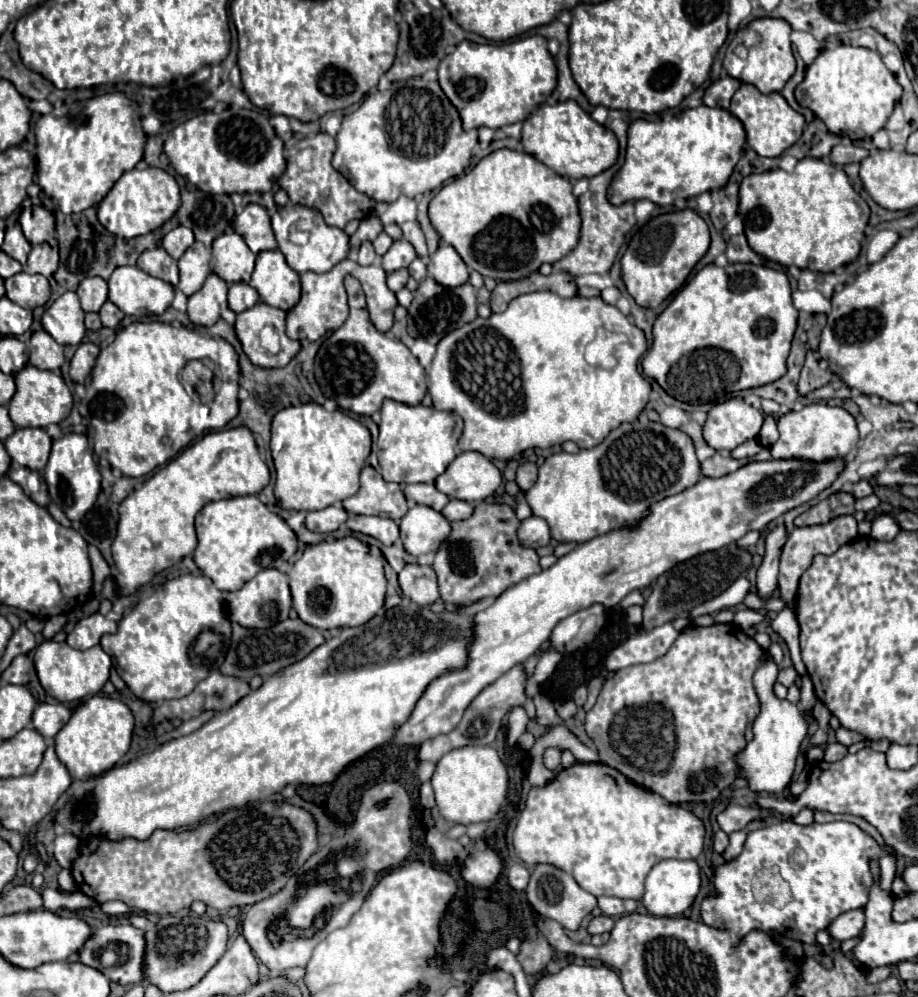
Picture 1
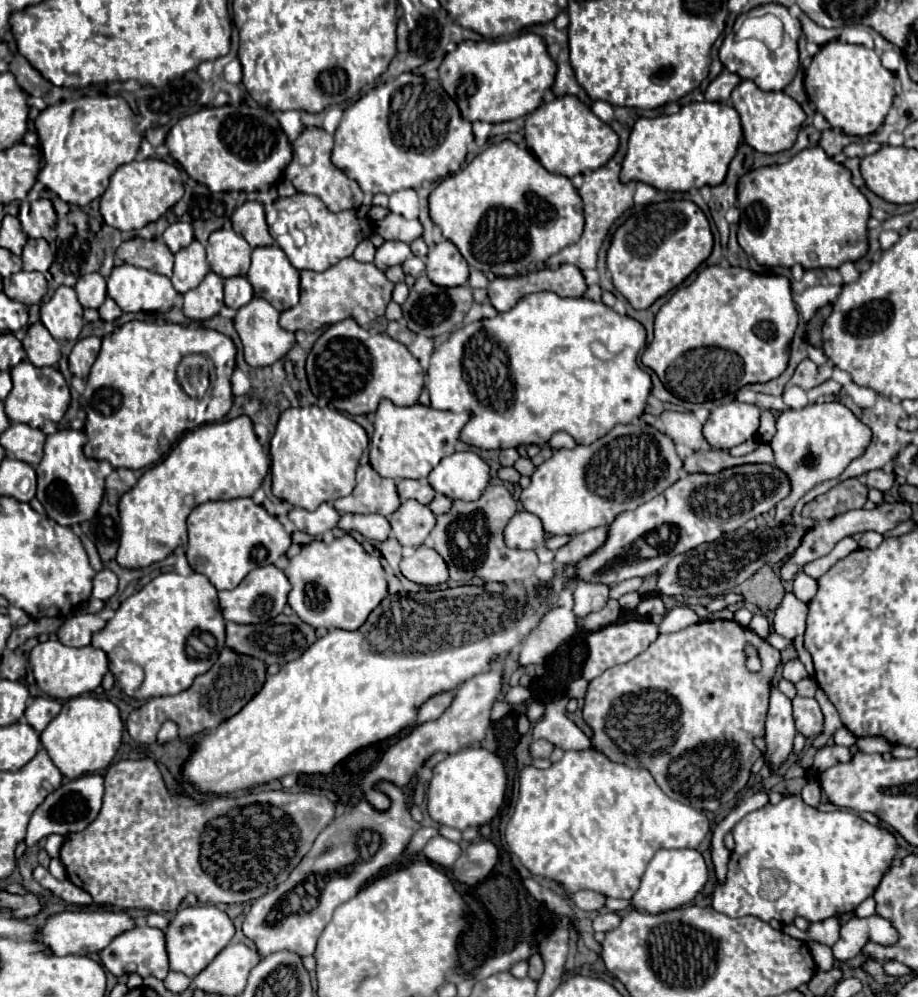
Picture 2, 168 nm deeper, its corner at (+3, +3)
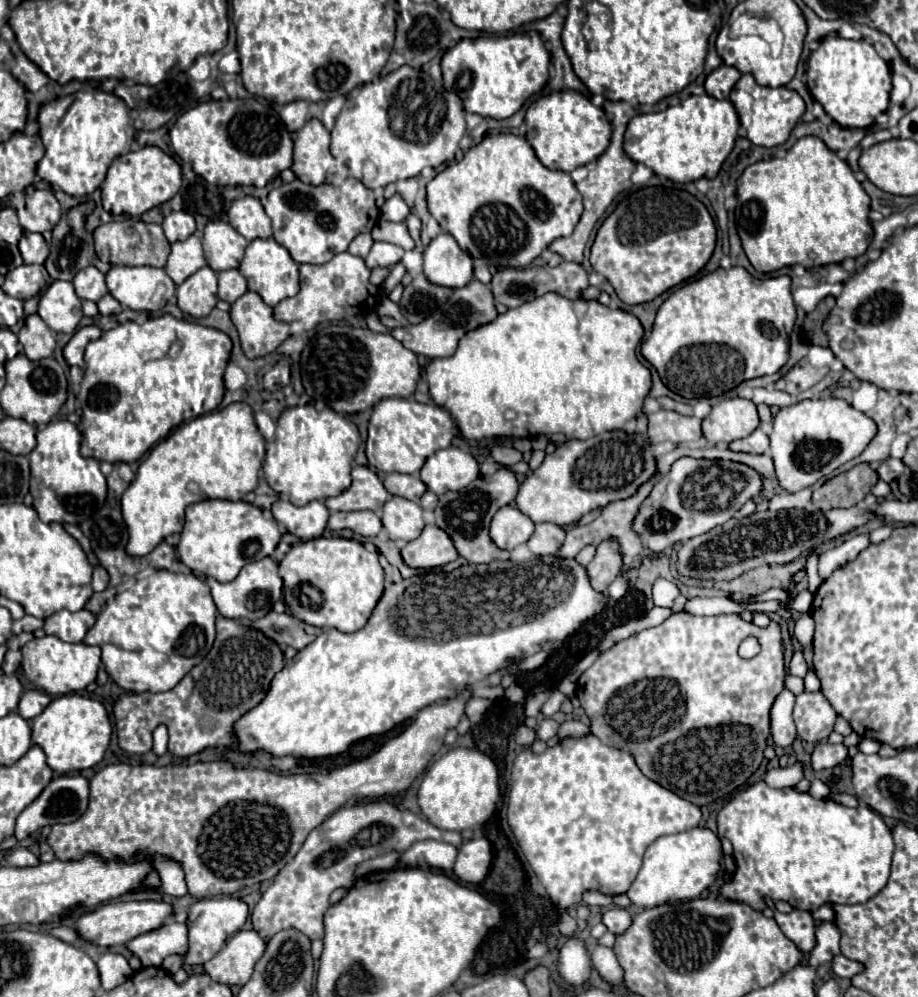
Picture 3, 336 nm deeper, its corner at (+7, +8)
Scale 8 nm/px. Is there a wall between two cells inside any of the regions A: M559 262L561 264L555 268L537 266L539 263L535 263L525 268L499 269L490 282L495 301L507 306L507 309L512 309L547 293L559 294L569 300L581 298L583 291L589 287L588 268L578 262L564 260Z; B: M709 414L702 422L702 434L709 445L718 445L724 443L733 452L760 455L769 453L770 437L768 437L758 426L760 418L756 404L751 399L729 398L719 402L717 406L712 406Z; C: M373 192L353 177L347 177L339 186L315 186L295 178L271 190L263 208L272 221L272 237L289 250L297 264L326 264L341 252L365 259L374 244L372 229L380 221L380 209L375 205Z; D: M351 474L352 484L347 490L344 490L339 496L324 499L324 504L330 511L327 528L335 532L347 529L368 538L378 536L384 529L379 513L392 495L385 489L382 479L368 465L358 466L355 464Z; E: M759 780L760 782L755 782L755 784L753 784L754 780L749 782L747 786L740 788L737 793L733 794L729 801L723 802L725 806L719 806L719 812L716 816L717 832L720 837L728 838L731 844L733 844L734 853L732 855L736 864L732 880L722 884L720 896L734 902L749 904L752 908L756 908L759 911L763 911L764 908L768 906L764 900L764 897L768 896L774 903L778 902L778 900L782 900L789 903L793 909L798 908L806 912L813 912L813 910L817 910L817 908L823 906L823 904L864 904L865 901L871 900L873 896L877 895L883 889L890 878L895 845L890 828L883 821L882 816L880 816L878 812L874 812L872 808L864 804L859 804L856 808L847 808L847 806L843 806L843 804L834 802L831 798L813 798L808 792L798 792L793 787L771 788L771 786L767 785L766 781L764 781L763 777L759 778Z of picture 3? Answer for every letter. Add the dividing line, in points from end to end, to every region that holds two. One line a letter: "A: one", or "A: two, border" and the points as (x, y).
A: one
B: two, border (757, 426), (752, 432), (734, 439), (727, 445)
C: two, border (371, 233), (359, 233), (348, 244), (346, 251)
D: two, border (330, 512), (371, 509), (378, 514)
E: one

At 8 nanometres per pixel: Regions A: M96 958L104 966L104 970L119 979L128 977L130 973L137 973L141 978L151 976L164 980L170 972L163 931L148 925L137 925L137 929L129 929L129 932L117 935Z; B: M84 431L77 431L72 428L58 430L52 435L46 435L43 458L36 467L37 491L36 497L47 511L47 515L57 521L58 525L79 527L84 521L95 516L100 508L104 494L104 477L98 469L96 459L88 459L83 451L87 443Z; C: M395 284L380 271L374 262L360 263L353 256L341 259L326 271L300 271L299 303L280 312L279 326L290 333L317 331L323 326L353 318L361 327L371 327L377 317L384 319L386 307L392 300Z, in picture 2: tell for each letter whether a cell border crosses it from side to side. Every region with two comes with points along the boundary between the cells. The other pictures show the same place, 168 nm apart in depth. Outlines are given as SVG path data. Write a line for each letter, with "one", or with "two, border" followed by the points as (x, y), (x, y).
A: one
B: one
C: one

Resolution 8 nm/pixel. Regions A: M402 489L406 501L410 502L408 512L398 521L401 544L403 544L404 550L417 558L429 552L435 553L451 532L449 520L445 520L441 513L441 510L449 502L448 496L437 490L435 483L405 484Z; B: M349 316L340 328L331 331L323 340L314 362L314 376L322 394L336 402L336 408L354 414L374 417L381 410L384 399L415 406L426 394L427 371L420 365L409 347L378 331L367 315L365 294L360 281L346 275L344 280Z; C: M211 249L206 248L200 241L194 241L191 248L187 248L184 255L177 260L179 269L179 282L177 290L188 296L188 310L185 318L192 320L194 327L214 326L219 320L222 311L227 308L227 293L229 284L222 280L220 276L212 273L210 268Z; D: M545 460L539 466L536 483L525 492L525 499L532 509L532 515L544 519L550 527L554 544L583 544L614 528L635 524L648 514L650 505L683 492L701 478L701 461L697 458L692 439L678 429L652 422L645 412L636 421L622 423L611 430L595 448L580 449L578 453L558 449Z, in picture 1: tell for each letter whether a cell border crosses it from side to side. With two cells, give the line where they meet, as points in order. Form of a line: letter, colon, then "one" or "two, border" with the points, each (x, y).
A: two, border (410, 504), (414, 502), (428, 505), (440, 512)
B: one
C: two, border (211, 272), (201, 286), (188, 297)
D: one

